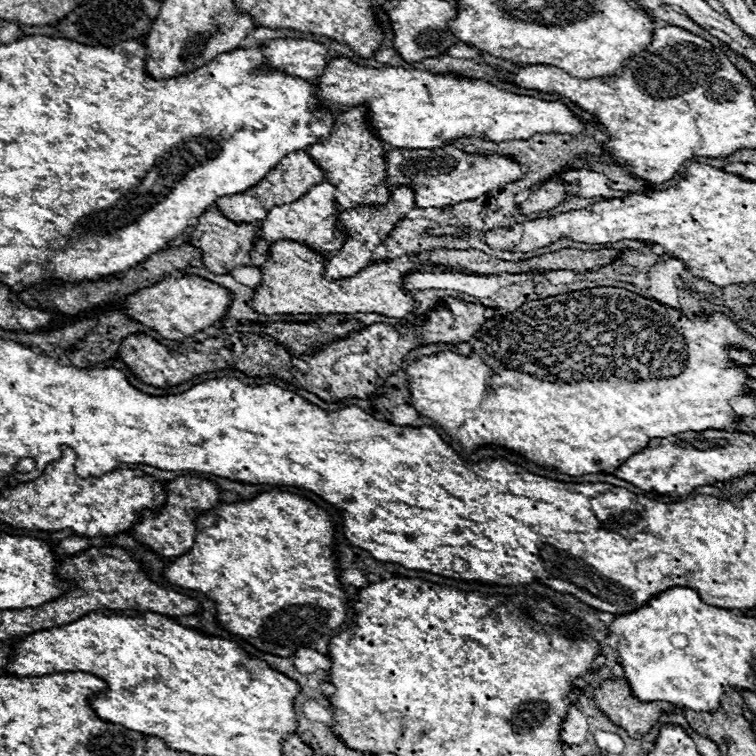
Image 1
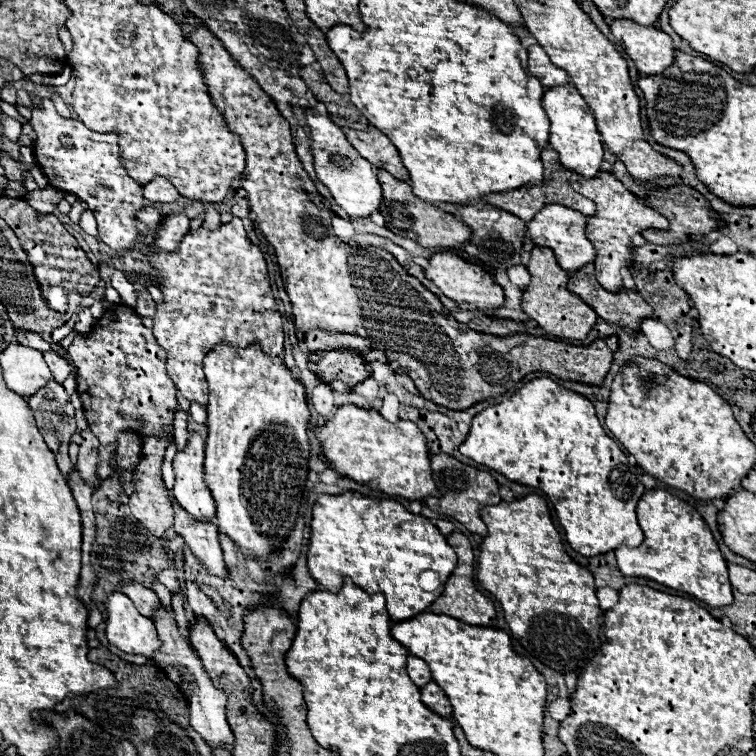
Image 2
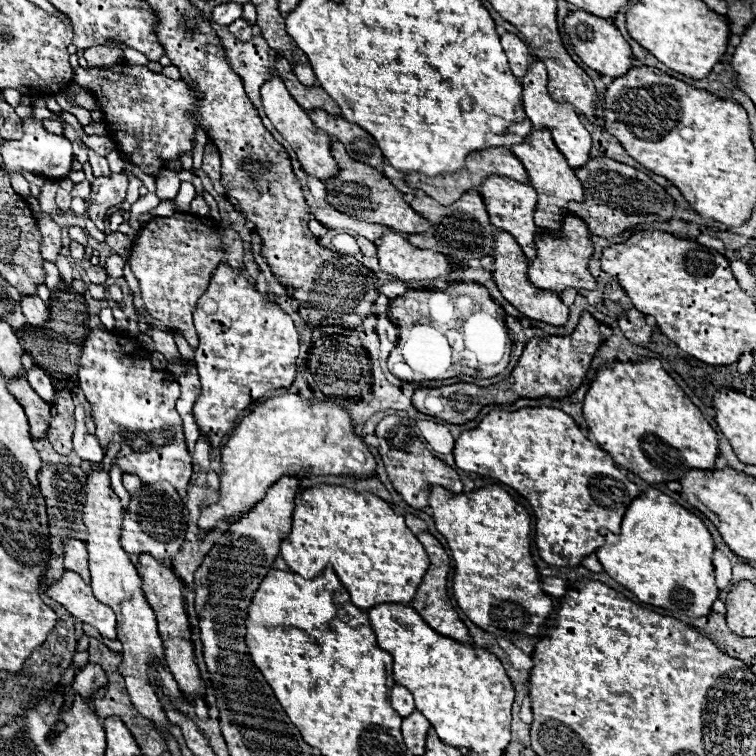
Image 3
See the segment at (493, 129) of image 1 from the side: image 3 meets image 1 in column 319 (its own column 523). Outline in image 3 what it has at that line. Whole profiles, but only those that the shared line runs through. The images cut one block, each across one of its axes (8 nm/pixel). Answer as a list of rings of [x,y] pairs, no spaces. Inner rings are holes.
[[[534,62],[530,64],[526,76],[520,80],[522,82],[522,96],[524,96],[524,110],[528,114],[528,118],[532,120],[536,130],[550,130],[552,138],[558,146],[558,150],[566,156],[568,164],[572,168],[582,168],[588,160],[590,160],[590,146],[592,146],[592,138],[590,132],[584,128],[584,124],[580,122],[576,110],[572,106],[562,106],[556,100],[552,100],[550,92],[548,92],[548,72],[546,66],[542,62]]]

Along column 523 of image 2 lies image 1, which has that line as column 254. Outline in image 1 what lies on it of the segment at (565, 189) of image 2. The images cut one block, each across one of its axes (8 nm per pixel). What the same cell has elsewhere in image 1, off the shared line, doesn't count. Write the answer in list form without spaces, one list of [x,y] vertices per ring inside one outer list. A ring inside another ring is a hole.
[[[306,150],[290,152],[280,160],[278,168],[274,168],[274,172],[270,172],[270,176],[266,176],[266,180],[262,180],[260,184],[250,188],[250,192],[242,192],[238,196],[222,196],[222,200],[218,200],[216,206],[226,214],[226,218],[230,218],[234,222],[264,220],[268,216],[270,208],[296,200],[310,186],[320,184],[322,180],[324,180],[324,170],[318,164],[314,164],[314,160],[310,158],[310,154]]]

